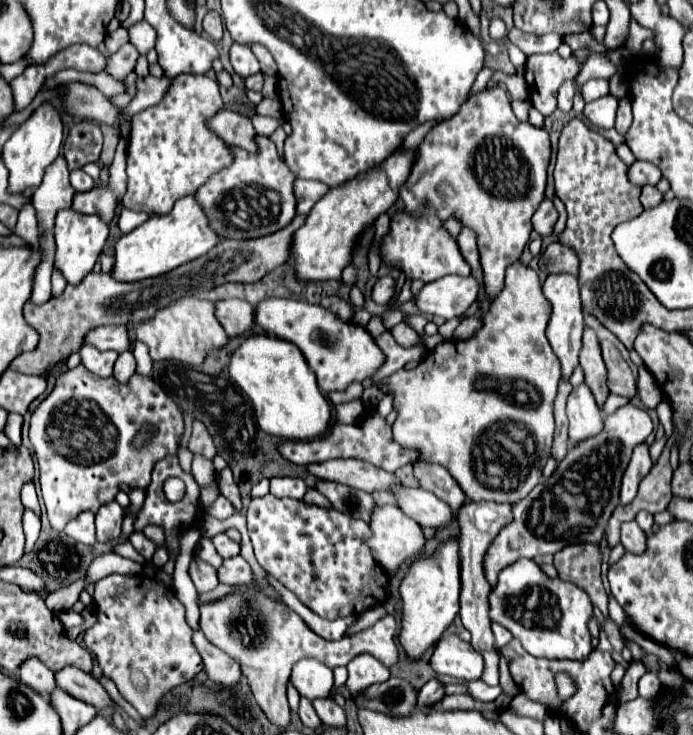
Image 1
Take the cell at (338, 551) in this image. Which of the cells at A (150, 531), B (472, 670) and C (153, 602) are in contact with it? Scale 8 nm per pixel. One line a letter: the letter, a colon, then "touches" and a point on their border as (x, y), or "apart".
A: apart
B: apart
C: apart

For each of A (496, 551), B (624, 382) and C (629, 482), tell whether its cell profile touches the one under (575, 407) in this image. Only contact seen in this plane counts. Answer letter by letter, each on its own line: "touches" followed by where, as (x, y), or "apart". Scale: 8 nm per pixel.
A: touches (591, 436)
B: apart
C: apart

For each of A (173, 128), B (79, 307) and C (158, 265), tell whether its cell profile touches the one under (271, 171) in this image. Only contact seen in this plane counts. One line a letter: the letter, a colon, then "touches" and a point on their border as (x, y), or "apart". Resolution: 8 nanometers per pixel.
A: touches (217, 170)
B: touches (261, 236)
C: touches (205, 217)

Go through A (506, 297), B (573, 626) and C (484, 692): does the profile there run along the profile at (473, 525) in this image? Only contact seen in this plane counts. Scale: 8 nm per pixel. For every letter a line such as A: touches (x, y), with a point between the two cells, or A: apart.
A: touches (490, 501)
B: touches (489, 605)
C: touches (487, 684)

